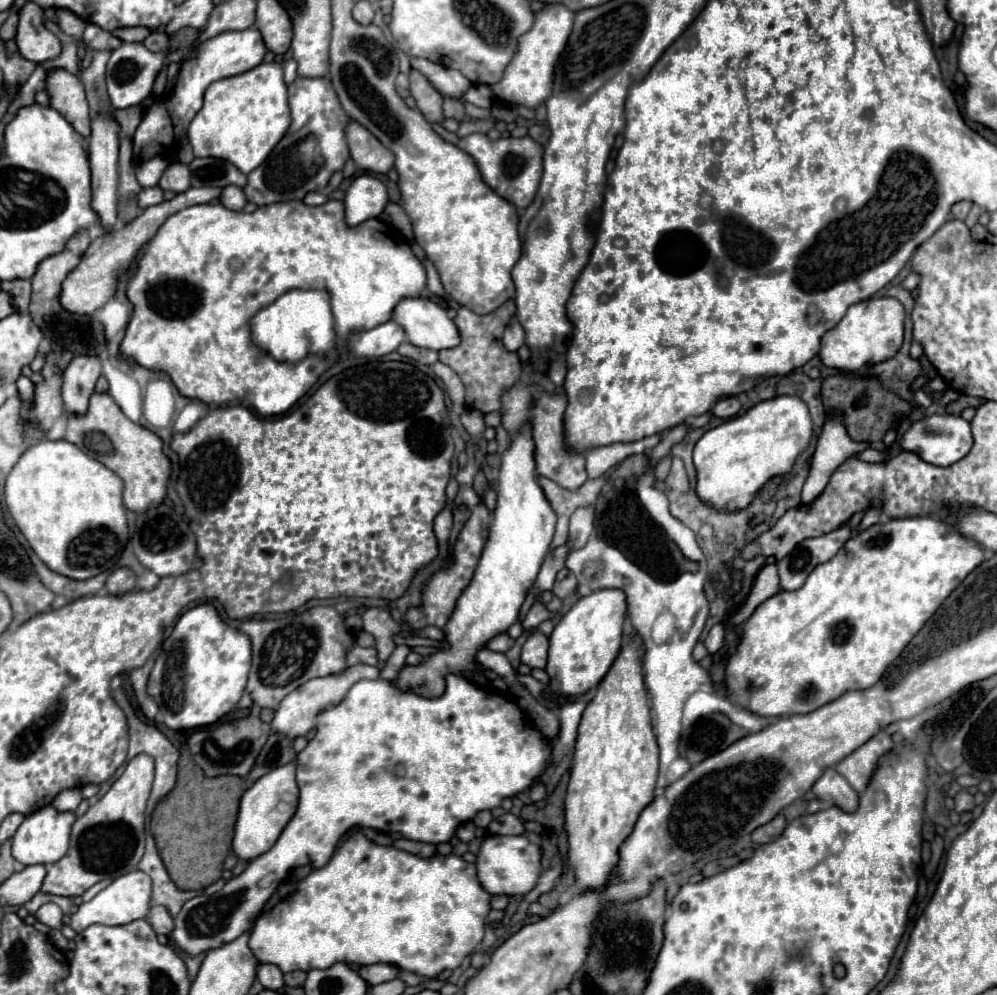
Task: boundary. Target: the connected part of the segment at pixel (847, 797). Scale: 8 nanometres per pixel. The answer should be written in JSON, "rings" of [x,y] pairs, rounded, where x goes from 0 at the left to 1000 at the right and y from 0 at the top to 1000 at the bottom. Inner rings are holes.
{"rings":[[[830,772],[822,780],[822,784],[814,790],[814,796],[824,806],[841,810],[847,816],[857,816],[861,812],[861,796],[837,772]]]}

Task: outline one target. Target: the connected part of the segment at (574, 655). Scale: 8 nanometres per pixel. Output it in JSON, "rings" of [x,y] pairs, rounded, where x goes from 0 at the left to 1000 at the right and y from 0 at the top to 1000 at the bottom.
{"rings":[[[620,591],[598,593],[586,601],[582,601],[558,627],[552,639],[550,653],[550,669],[548,675],[552,679],[552,691],[548,695],[550,702],[572,704],[588,697],[594,689],[598,689],[614,665],[618,663],[628,623],[628,597]]]}

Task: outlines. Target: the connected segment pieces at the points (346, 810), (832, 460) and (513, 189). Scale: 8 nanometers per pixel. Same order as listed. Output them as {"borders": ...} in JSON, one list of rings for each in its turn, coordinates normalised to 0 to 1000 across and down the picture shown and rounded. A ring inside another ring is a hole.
{"borders":[[[[449,679],[447,681],[447,695],[439,702],[423,702],[419,697],[413,697],[413,695],[399,695],[389,683],[361,683],[357,685],[351,695],[347,697],[347,702],[337,710],[337,712],[331,712],[331,714],[325,714],[321,720],[319,720],[319,726],[317,726],[317,740],[309,746],[309,750],[299,758],[299,774],[297,774],[297,784],[299,784],[299,790],[301,790],[301,806],[299,806],[299,814],[295,818],[295,822],[289,826],[289,830],[285,832],[285,836],[281,838],[279,846],[265,858],[261,858],[259,862],[255,862],[247,874],[241,878],[241,880],[235,880],[231,882],[225,892],[221,896],[217,896],[211,905],[211,901],[207,898],[201,898],[201,901],[195,901],[193,905],[189,905],[181,919],[175,923],[175,935],[171,937],[171,945],[173,949],[183,955],[185,959],[189,961],[199,961],[201,957],[209,957],[213,953],[219,953],[227,947],[233,947],[237,945],[239,941],[243,941],[245,937],[249,937],[253,931],[255,931],[255,925],[257,921],[261,919],[263,911],[267,909],[267,905],[273,901],[273,896],[277,894],[279,886],[283,886],[289,878],[289,874],[293,872],[299,872],[299,870],[307,870],[307,868],[313,868],[315,872],[321,872],[325,870],[333,858],[335,858],[335,852],[339,848],[339,844],[353,832],[375,832],[375,834],[383,834],[383,836],[401,836],[405,842],[411,842],[411,844],[421,844],[421,846],[429,846],[429,848],[441,848],[441,846],[449,846],[455,836],[459,834],[461,828],[473,824],[481,814],[493,814],[497,810],[502,810],[502,806],[510,800],[516,800],[520,796],[524,796],[526,792],[530,792],[532,788],[536,788],[540,784],[540,780],[546,776],[548,772],[548,764],[552,762],[554,758],[554,748],[550,746],[550,756],[548,756],[548,744],[546,740],[536,732],[536,728],[528,722],[528,718],[522,714],[520,708],[516,708],[514,704],[506,702],[506,699],[499,699],[499,697],[489,697],[485,693],[481,693],[477,687],[473,687],[471,683],[467,683],[465,679]],[[269,878],[275,878],[275,884],[271,890],[261,890],[261,884]]],[[[832,420],[826,426],[826,432],[822,436],[814,468],[812,468],[812,478],[806,486],[804,492],[804,505],[812,507],[830,486],[832,476],[853,458],[865,454],[869,448],[863,444],[857,444],[851,436],[843,420]]],[[[471,135],[461,141],[459,149],[469,153],[483,173],[485,183],[504,199],[514,203],[520,209],[528,209],[540,189],[540,183],[544,179],[544,147],[536,143],[532,137],[524,139],[499,139],[491,141],[487,135]]]]}

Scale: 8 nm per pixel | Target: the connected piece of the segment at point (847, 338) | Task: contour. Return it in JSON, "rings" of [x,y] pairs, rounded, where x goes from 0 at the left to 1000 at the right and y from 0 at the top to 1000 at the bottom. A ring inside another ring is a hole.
{"rings":[[[873,299],[851,310],[847,320],[824,338],[822,362],[830,370],[861,374],[869,368],[893,362],[905,348],[907,308],[899,299]]]}

